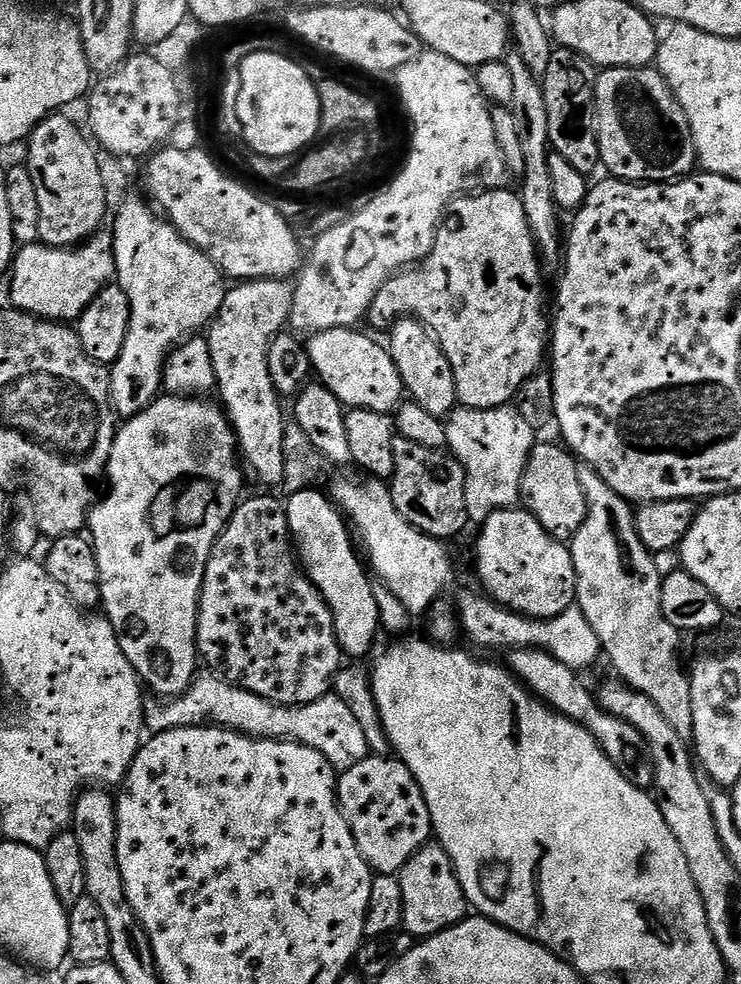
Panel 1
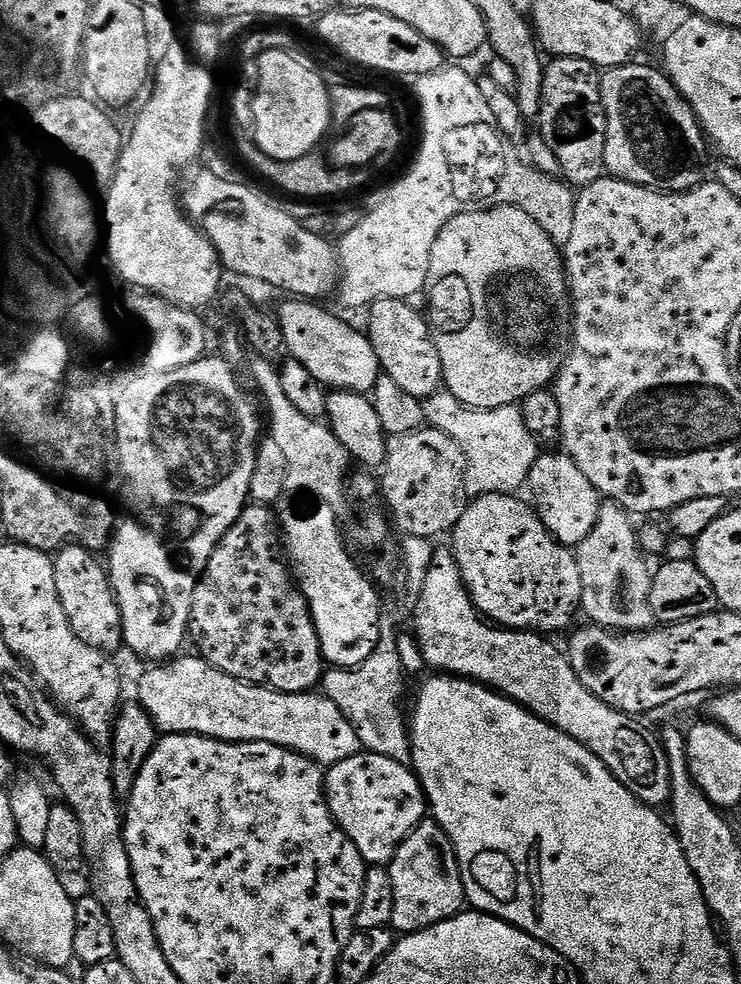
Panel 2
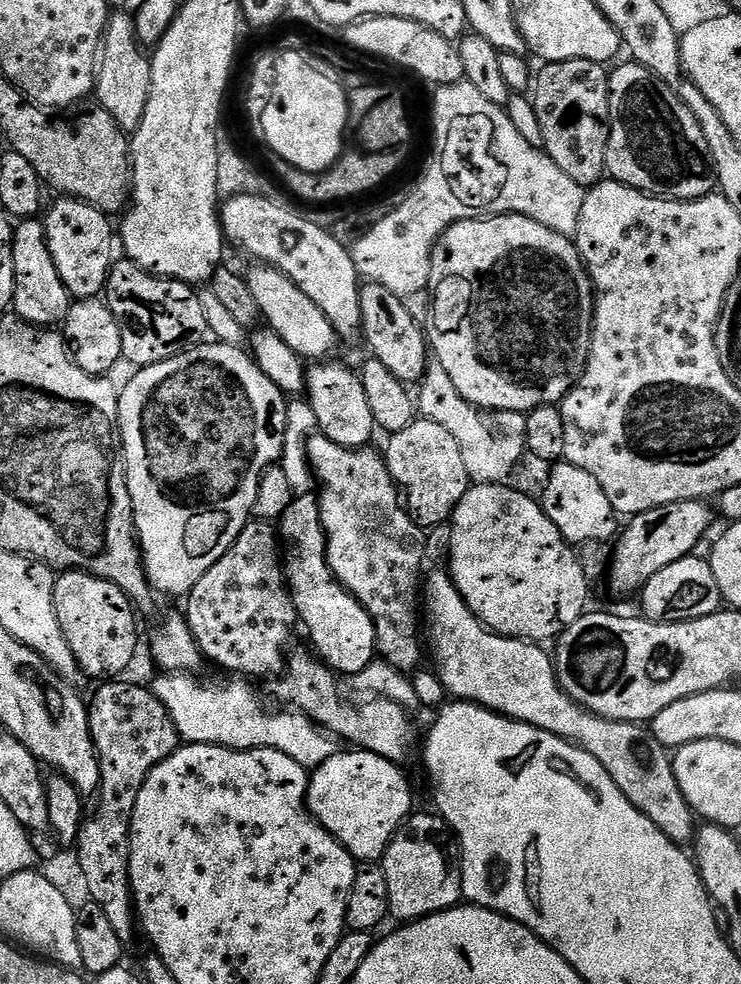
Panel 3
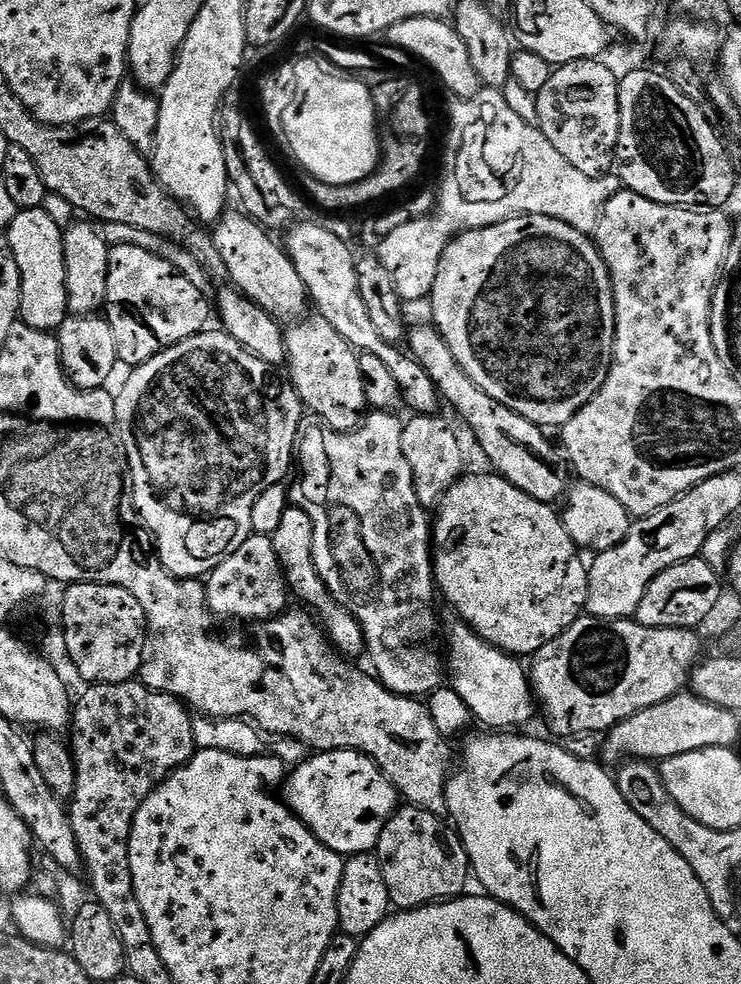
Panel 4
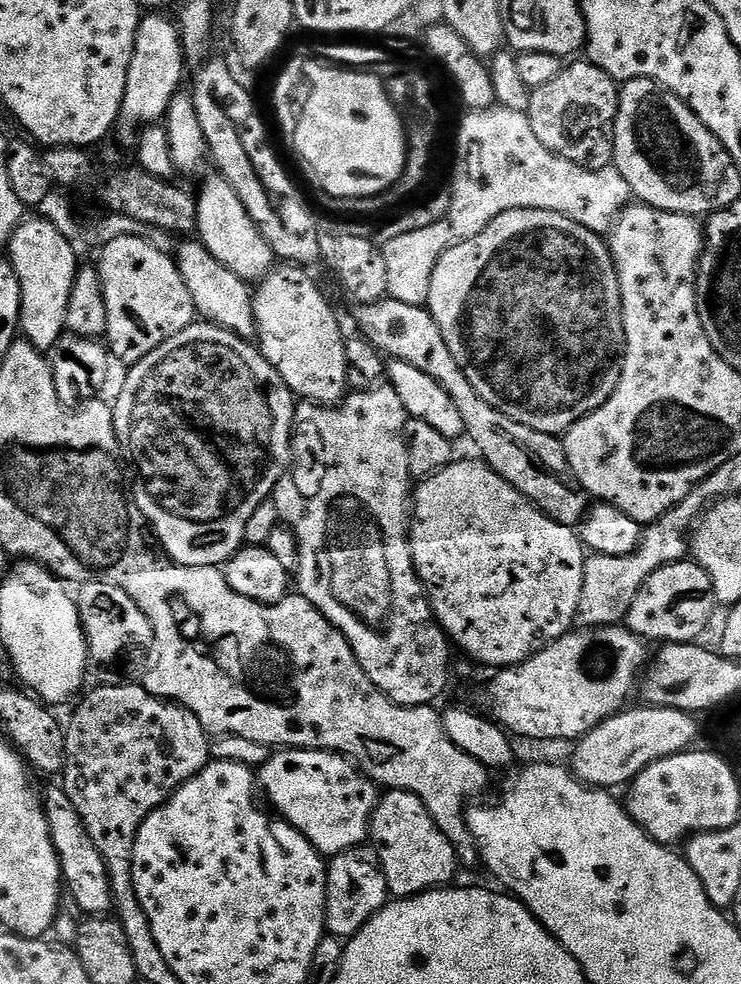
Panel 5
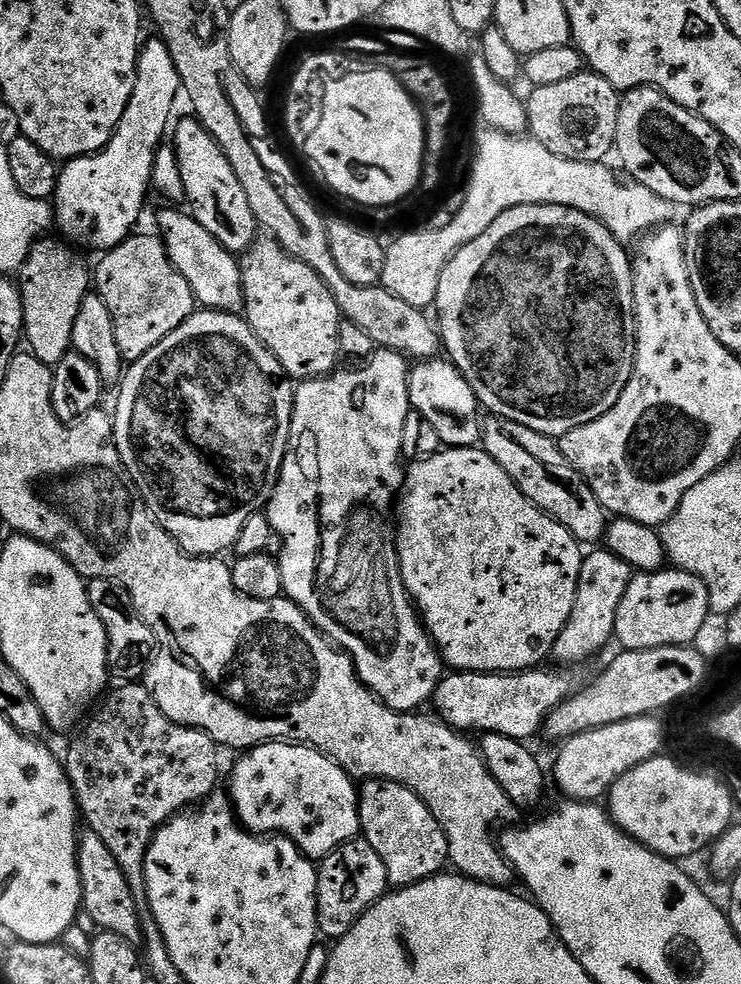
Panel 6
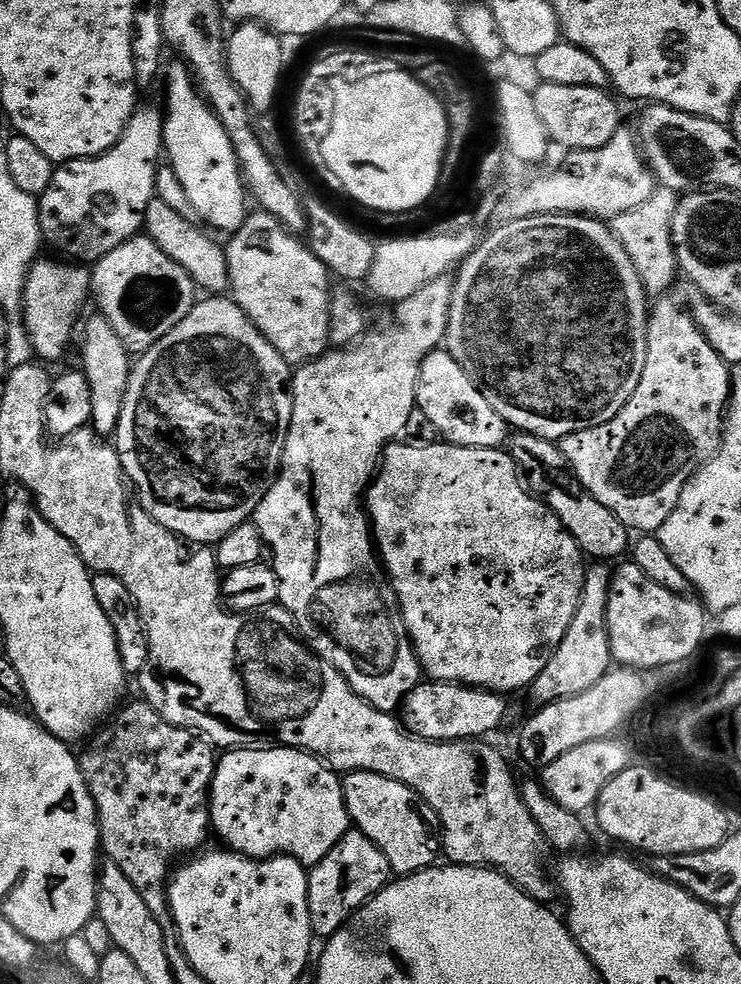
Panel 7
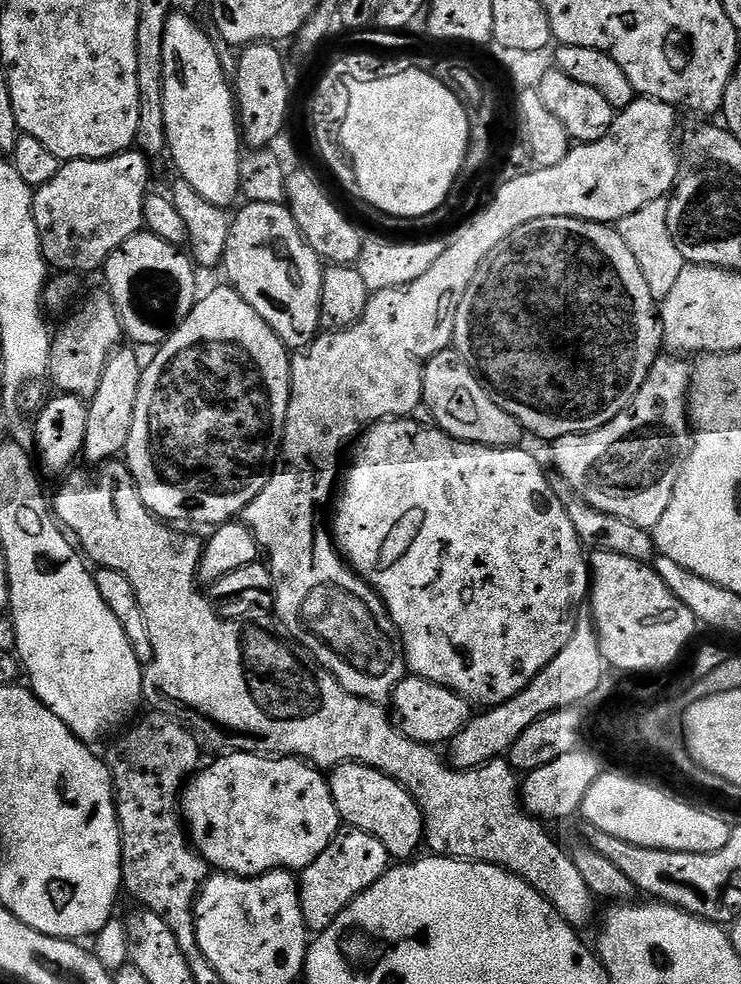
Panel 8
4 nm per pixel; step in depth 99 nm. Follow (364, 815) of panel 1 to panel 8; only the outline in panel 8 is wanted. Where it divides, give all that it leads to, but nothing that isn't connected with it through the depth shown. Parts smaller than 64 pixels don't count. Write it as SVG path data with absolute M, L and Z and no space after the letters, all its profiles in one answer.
M235 752L221 756L224 757L217 764L210 765L208 769L205 767L203 770L197 771L196 775L183 785L182 795L178 800L179 807L182 809L183 819L187 823L188 820L192 823L189 828L188 825L186 828L187 835L190 837L191 847L205 860L209 869L230 876L265 876L267 872L309 868L318 858L318 854L322 854L322 850L326 850L326 846L342 828L342 821L336 810L336 804L332 800L332 792L328 789L325 777L313 765L299 758L267 758L260 754L248 752Z

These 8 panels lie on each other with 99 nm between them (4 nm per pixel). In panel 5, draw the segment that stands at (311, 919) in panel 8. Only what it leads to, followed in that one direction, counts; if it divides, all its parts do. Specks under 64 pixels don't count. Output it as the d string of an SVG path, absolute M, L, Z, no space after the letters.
M371 846L351 848L331 857L328 864L328 897L324 911L324 927L333 936L350 938L376 912L389 903L390 893L386 874L376 849Z

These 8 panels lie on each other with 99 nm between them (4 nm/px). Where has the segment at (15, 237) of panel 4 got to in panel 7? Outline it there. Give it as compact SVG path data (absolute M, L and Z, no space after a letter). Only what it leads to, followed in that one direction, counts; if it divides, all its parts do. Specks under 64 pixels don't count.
M37 259L24 283L22 323L28 331L33 353L41 361L60 360L67 354L68 347L72 344L72 335L75 332L77 335L81 323L80 311L83 310L84 303L89 303L92 294L92 274L83 263L55 259Z

